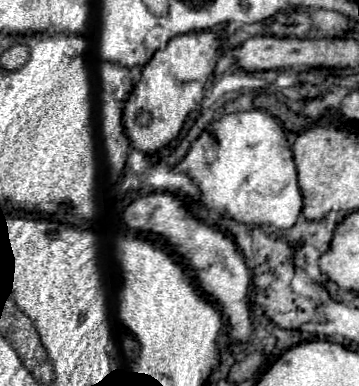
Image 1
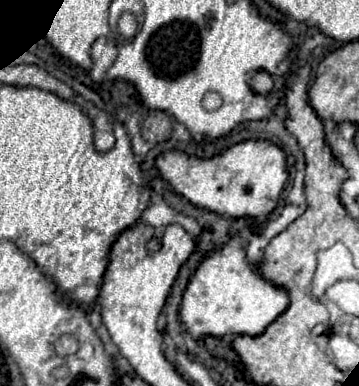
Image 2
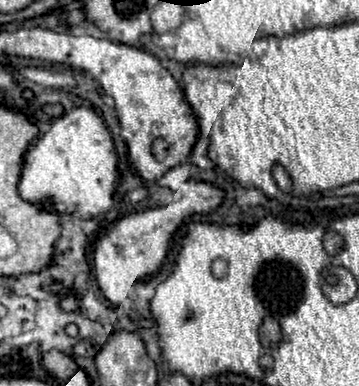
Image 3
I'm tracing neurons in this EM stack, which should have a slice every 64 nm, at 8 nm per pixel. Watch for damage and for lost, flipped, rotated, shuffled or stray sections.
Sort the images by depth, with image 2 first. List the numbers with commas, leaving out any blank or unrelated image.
2, 3, 1

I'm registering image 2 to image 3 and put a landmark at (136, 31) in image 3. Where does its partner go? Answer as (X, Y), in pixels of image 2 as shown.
(100, 353)

